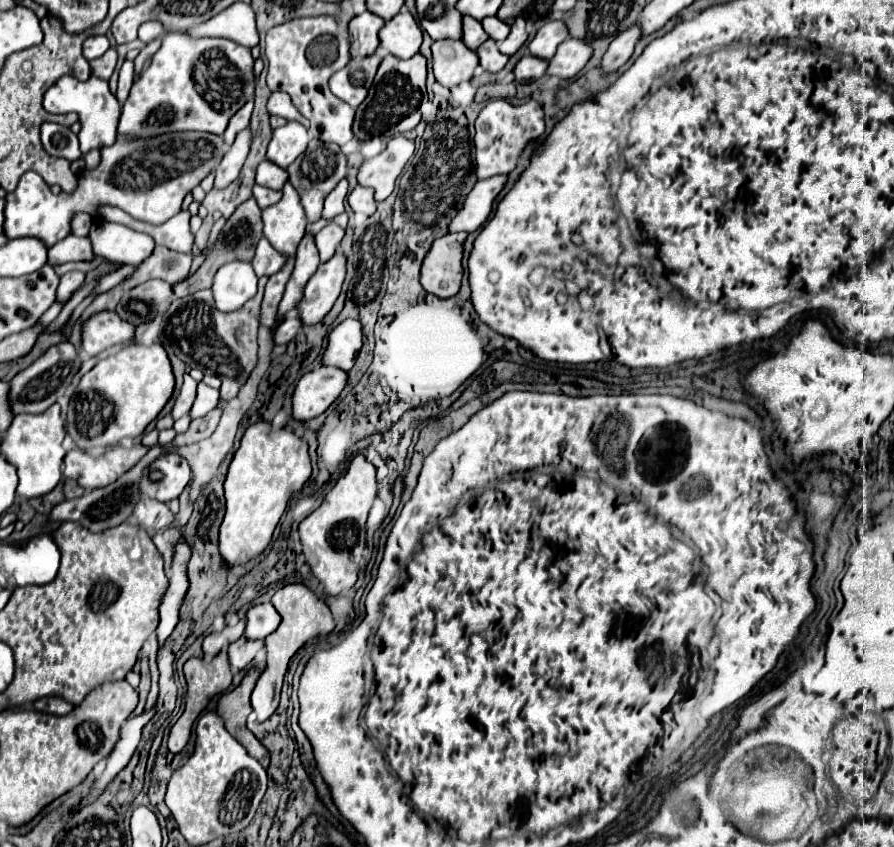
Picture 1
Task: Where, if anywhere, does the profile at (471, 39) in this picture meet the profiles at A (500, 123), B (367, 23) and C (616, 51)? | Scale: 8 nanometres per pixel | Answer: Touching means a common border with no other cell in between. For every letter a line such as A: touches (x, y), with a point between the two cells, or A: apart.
A: apart
B: apart
C: apart

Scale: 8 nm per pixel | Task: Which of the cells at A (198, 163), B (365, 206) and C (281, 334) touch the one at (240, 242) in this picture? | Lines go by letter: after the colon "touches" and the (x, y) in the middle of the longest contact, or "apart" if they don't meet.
A: apart
B: apart
C: apart

